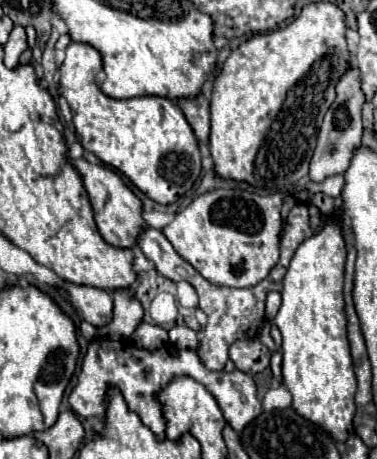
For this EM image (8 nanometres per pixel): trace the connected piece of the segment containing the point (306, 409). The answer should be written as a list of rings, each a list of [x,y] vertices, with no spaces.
[[[329,220],[317,236],[311,236],[297,248],[283,280],[283,304],[273,320],[283,336],[281,382],[293,396],[295,412],[325,428],[335,442],[345,442],[351,434],[357,390],[343,312],[345,256],[347,250],[339,224]]]

